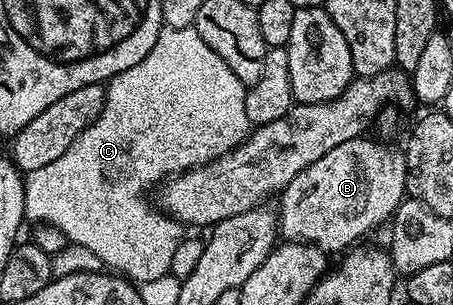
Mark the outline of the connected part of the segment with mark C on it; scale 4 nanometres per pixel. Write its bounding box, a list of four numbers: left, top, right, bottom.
[25,27,252,286]

